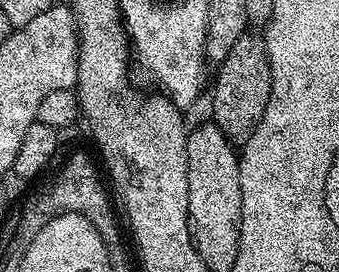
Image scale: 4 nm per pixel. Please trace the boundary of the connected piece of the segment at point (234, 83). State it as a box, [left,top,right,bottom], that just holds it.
[211,32,271,144]

